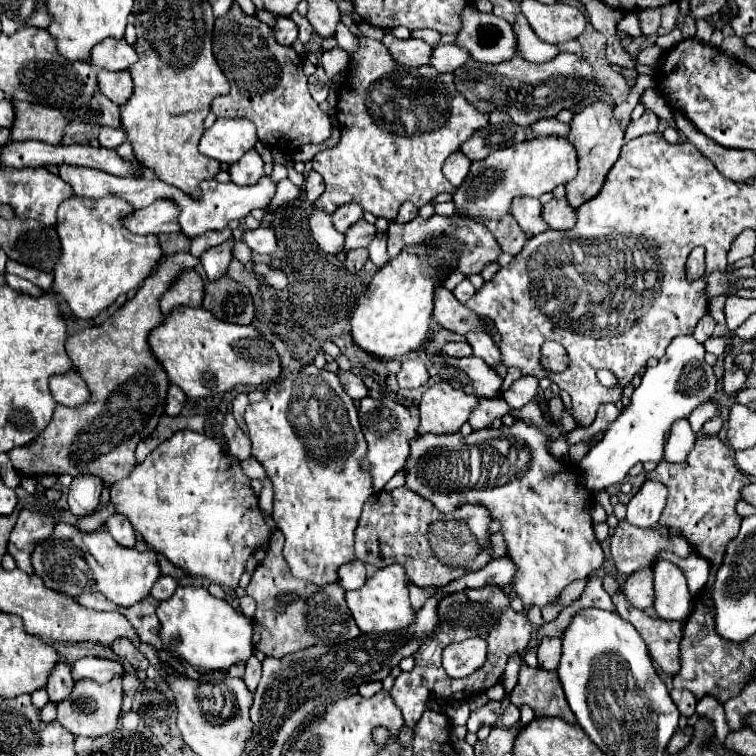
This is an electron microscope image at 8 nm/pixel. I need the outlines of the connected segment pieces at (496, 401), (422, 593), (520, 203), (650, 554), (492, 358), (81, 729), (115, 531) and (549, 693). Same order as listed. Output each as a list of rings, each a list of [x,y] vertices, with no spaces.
[[[479,398],[477,408],[473,408],[469,414],[469,424],[473,430],[481,430],[491,426],[495,418],[503,418],[509,412],[511,408],[503,398]]]
[[[409,584],[409,602],[411,602],[411,608],[419,610],[425,604],[425,600],[435,594],[435,590],[437,588],[417,588],[417,586]]]
[[[517,196],[511,202],[511,216],[517,220],[517,224],[527,232],[529,236],[535,236],[539,232],[545,232],[547,226],[541,218],[541,202],[531,196]]]
[[[627,520],[619,522],[611,536],[611,550],[615,570],[619,574],[633,574],[637,570],[653,566],[657,552],[665,550],[679,558],[687,558],[693,548],[677,534],[661,534],[657,528],[637,528]]]
[[[471,330],[465,334],[465,340],[471,344],[473,356],[483,358],[489,366],[497,366],[501,362],[499,348],[493,346],[493,340],[485,330]]]
[[[81,678],[75,682],[69,698],[65,698],[57,704],[57,722],[75,736],[89,736],[89,738],[105,736],[105,734],[113,732],[117,726],[121,700],[123,700],[121,678],[113,678],[107,684],[99,684],[95,680]]]
[[[119,514],[111,516],[111,518],[103,524],[103,528],[105,528],[105,532],[109,532],[109,534],[115,538],[115,542],[121,544],[123,548],[133,548],[135,542],[137,542],[137,540],[135,540],[135,530],[133,530],[133,526],[129,524],[127,518],[121,518]]]
[[[521,666],[519,682],[511,692],[511,704],[527,704],[535,710],[537,716],[555,716],[569,724],[577,724],[569,704],[565,702],[561,682],[557,682],[557,672],[547,672],[541,666]]]

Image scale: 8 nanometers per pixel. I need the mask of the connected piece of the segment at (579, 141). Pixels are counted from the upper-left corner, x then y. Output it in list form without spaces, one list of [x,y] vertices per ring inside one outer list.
[[[595,102],[583,108],[579,114],[575,114],[575,118],[571,120],[571,134],[567,136],[567,140],[577,148],[579,154],[579,174],[573,182],[567,182],[565,186],[567,202],[569,206],[579,208],[581,204],[589,202],[601,192],[607,172],[619,158],[619,148],[623,146],[623,130],[613,118],[613,108],[605,102]]]

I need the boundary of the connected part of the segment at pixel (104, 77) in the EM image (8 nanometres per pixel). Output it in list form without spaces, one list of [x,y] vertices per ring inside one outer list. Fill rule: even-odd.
[[[101,70],[97,76],[97,84],[99,84],[99,92],[119,106],[123,106],[133,94],[133,82],[129,70],[121,70],[119,74]]]

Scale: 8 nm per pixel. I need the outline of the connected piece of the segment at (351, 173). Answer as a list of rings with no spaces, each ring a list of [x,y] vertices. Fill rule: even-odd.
[[[357,34],[357,50],[349,54],[349,68],[343,84],[339,86],[335,110],[341,126],[341,140],[333,150],[317,152],[313,158],[313,170],[325,180],[325,192],[319,196],[315,206],[321,206],[333,214],[337,206],[345,202],[357,202],[363,206],[363,210],[387,220],[395,220],[403,202],[413,202],[417,208],[421,208],[437,194],[453,192],[455,188],[449,186],[441,174],[443,162],[449,154],[459,150],[459,146],[475,130],[489,122],[487,114],[481,114],[461,94],[455,92],[451,74],[439,74],[437,70],[431,70],[431,66],[407,68],[395,64],[383,42],[365,38],[361,34]]]

